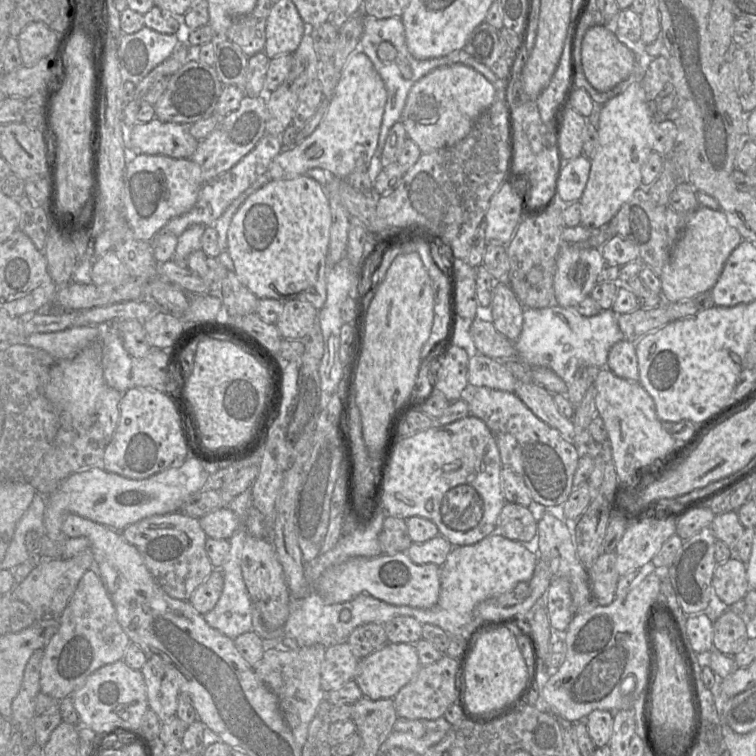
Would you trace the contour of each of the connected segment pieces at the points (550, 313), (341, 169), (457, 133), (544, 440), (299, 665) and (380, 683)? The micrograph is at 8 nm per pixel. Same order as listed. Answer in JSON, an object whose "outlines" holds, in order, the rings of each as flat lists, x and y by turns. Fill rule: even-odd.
{"outlines":[[[557,304,539,309,524,308,522,331,513,344,522,363,530,368,549,368,566,384,570,384,579,367,606,367,611,347,625,339,617,319,618,315,612,309,585,317,574,308,564,308]],[[357,50,347,60,328,108,315,131,293,149,283,149,270,163,272,180,291,180,310,169,321,168,328,175,348,178,353,172,367,171,376,151,384,107,385,85,370,59]],[[461,63,444,65,414,83,408,93,400,121,408,138,417,144,421,152,430,153,464,139,479,115,501,96,501,92,502,89,498,89,472,67]],[[479,387,468,391,463,399,468,404,470,415,481,419,492,433,499,448,503,467,510,468,522,476,533,501,543,506,562,506,573,491,573,477,581,450,573,443,566,441,559,431,535,416,515,393]],[[321,644,300,647,287,652,272,648,264,652,261,661,253,669,257,677,278,697,286,723,295,742,301,747,306,742,308,727,320,703,326,698,326,692,321,686,325,652,326,648]],[[387,643,369,656,360,659,354,680,363,696,371,700,393,699,421,668,415,644]]]}

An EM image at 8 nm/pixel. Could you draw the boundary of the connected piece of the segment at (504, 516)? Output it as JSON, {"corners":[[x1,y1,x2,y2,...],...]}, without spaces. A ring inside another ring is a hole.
{"corners":[[506,503,500,513,495,533,513,541,530,544,536,538,537,525,538,522,527,507]]}

